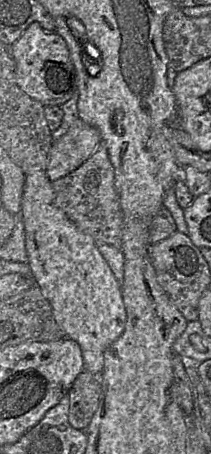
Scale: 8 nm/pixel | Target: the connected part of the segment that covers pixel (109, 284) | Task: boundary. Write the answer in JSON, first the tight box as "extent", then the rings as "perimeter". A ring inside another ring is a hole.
{"extent":[19,171,126,378],"perimeter":[[[45,171],[25,174],[19,215],[24,226],[27,262],[32,271],[34,285],[40,288],[50,303],[54,318],[65,336],[79,345],[84,369],[99,378],[103,371],[105,349],[121,336],[125,328],[126,311],[121,285],[99,252],[93,238],[79,230],[56,206],[52,182]]]}

